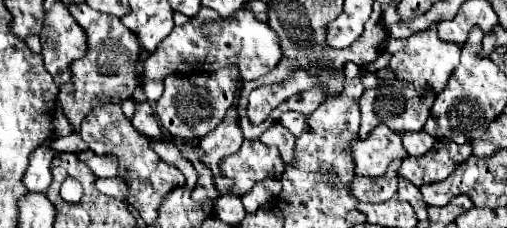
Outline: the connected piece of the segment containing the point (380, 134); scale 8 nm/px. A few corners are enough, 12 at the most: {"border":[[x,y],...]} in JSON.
{"border":[[380,124],[368,140],[352,142],[356,176],[380,178],[408,152]]}

